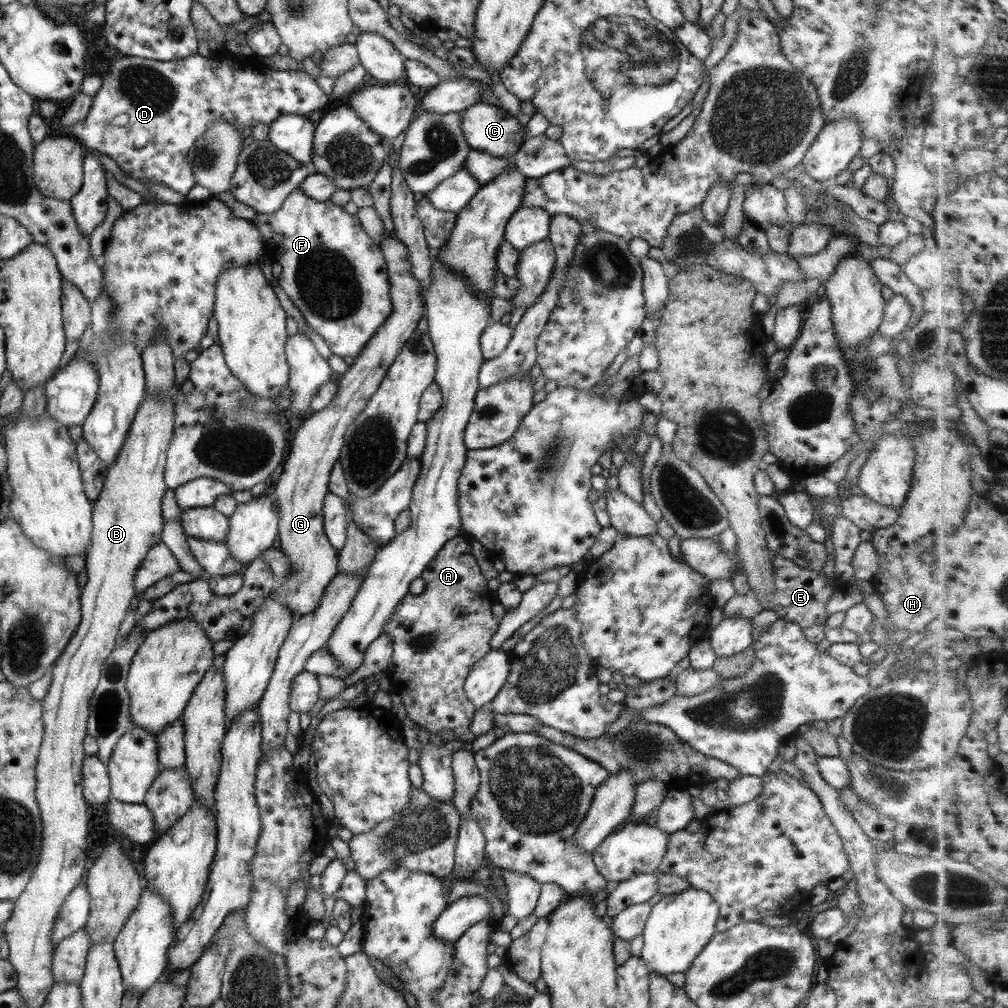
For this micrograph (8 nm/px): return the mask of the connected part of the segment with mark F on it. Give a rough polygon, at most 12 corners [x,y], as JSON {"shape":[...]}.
{"shape":[[295,188],[256,213],[278,285],[331,354],[391,314],[356,215]]}

